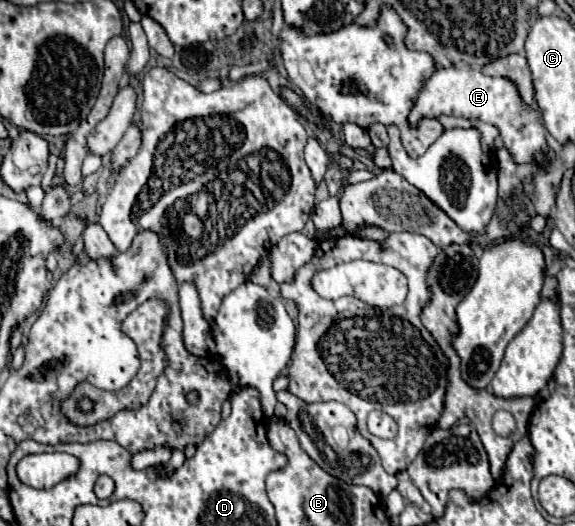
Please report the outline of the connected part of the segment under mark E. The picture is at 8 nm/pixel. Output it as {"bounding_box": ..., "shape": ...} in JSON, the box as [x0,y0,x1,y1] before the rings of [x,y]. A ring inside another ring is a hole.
{"bounding_box":[409,65,547,163],"shape":[[[469,65],[439,69],[429,79],[425,79],[417,103],[409,115],[409,123],[415,125],[421,117],[437,117],[441,113],[463,119],[479,119],[495,125],[505,139],[505,147],[517,163],[533,161],[537,153],[547,151],[545,131],[539,123],[539,113],[535,109],[527,109],[521,103],[517,87],[509,79],[487,77],[479,69],[471,69]]]}

